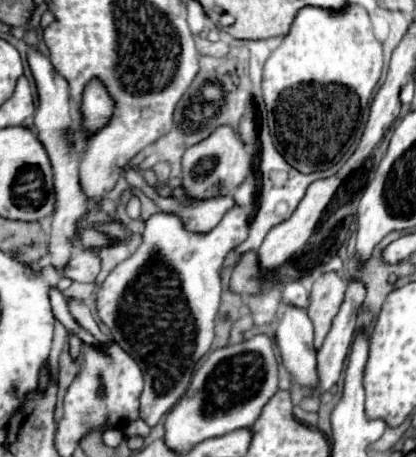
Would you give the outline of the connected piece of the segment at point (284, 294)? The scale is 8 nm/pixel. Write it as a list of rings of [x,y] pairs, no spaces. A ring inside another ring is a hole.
[[[291,281],[283,287],[281,291],[281,301],[285,305],[291,305],[291,307],[307,307],[307,301],[309,301],[309,293],[307,289],[299,283],[299,281]]]

